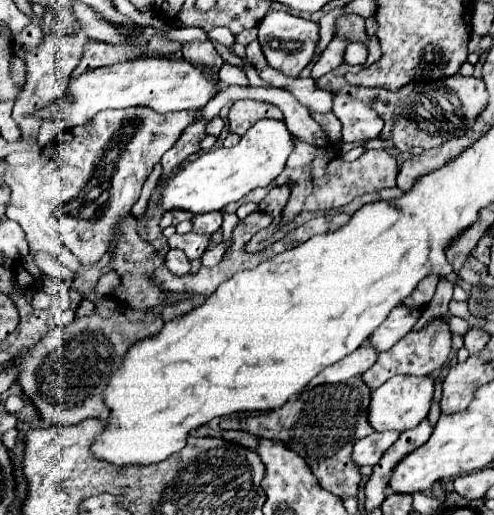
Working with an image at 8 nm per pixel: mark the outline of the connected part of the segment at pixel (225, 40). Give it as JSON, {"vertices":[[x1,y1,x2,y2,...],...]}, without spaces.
{"vertices":[[216,27,212,29,208,35,210,39,227,48,230,48,235,42,235,37,233,37,231,31,227,27]]}

